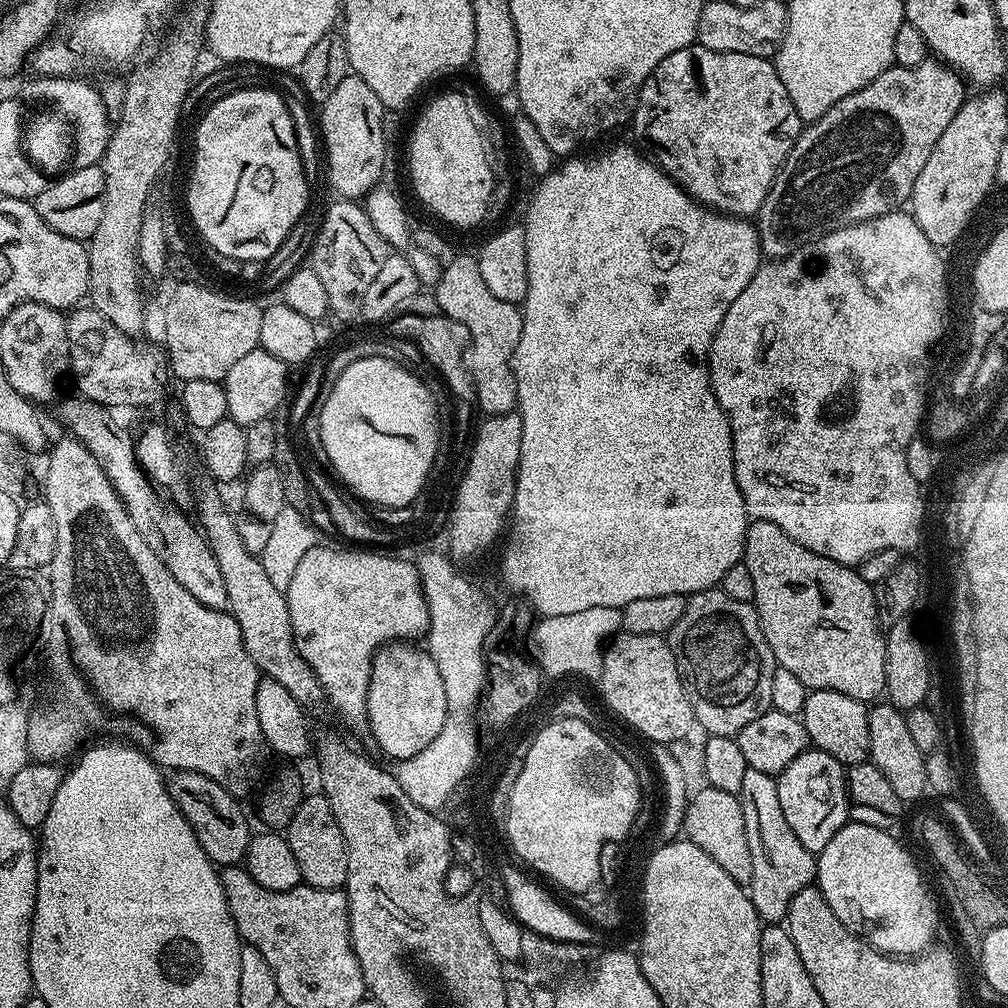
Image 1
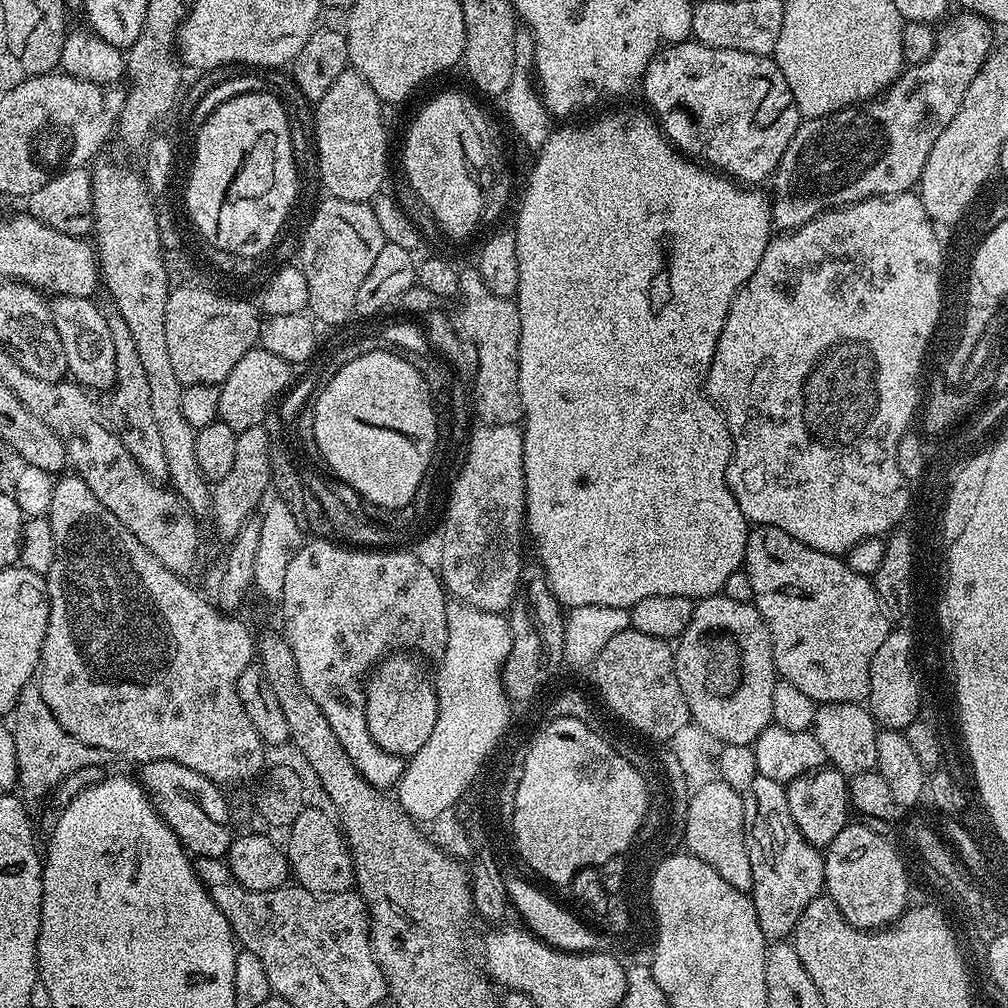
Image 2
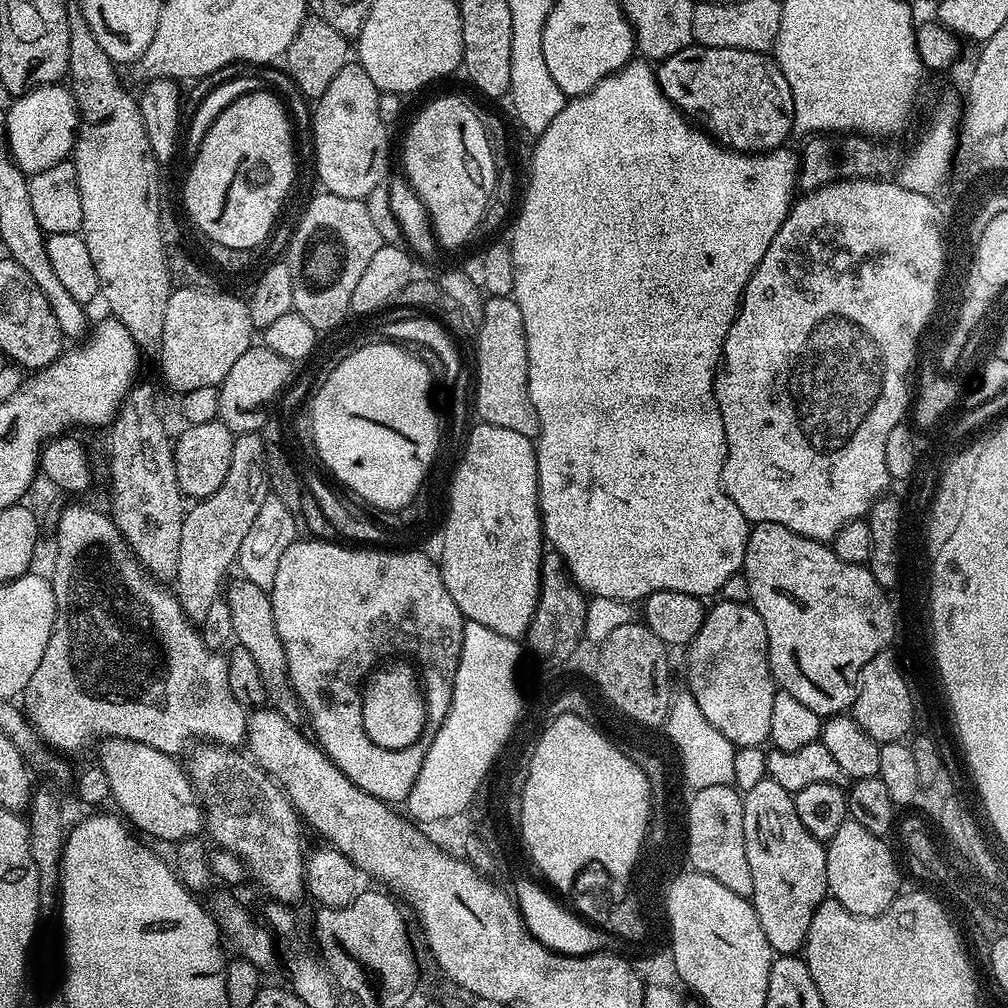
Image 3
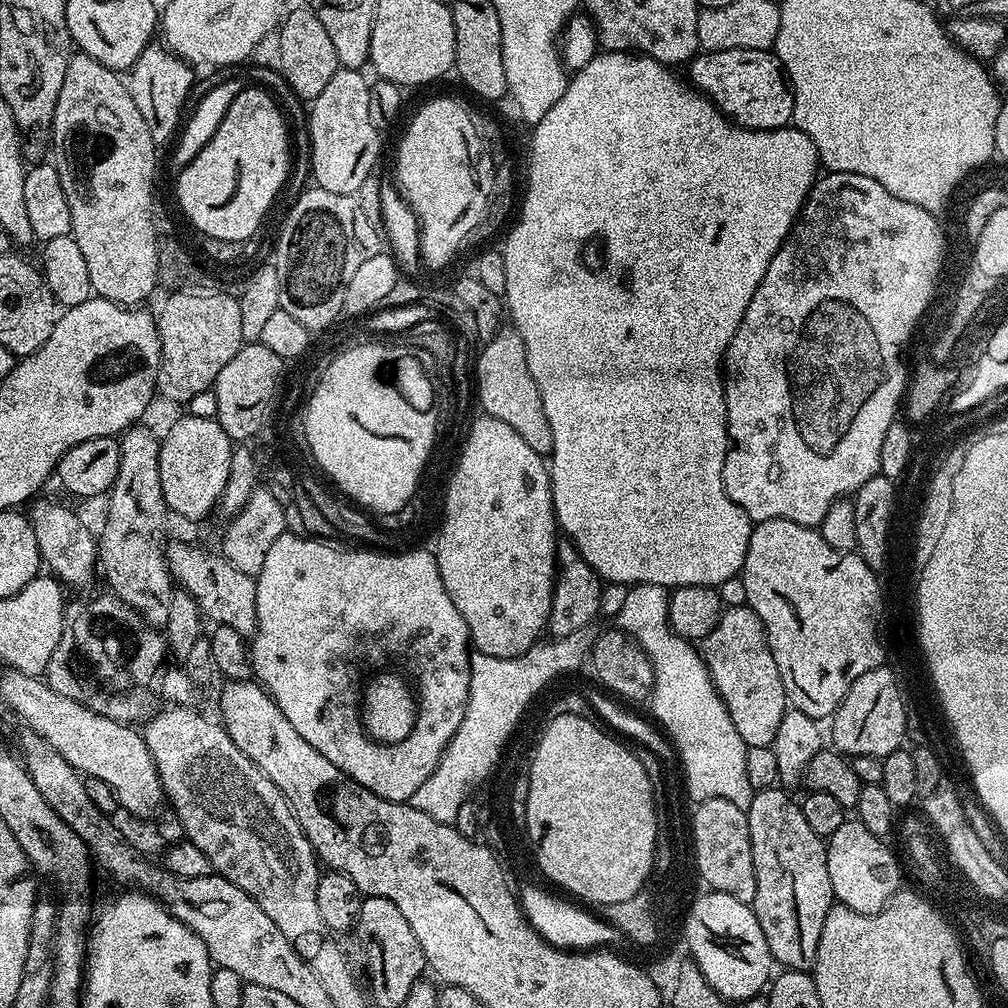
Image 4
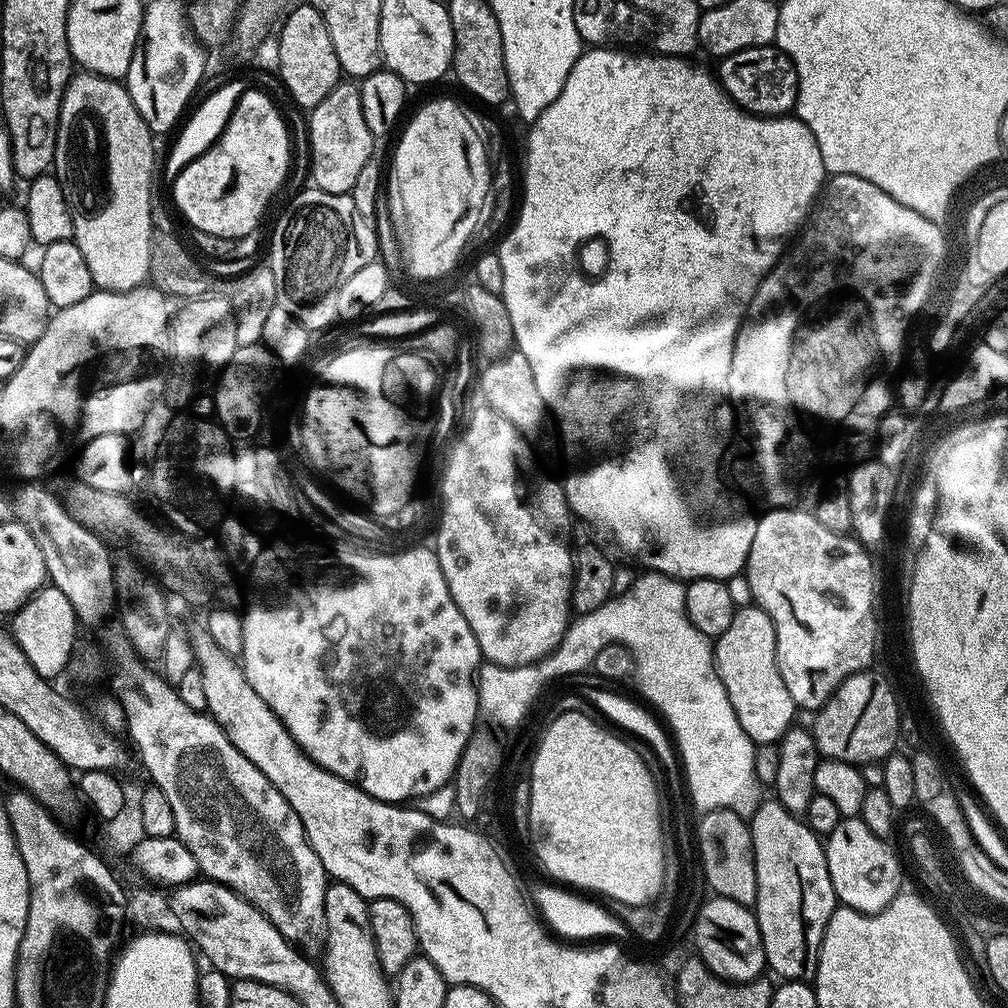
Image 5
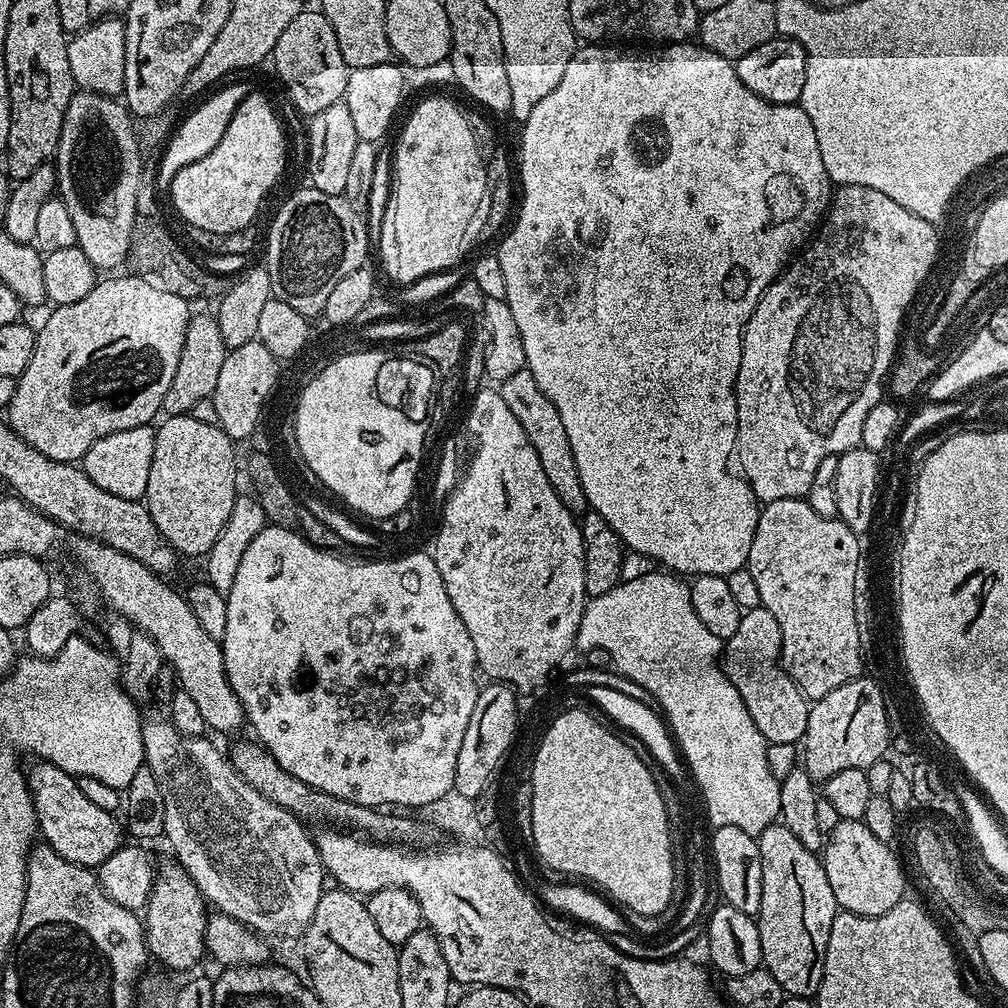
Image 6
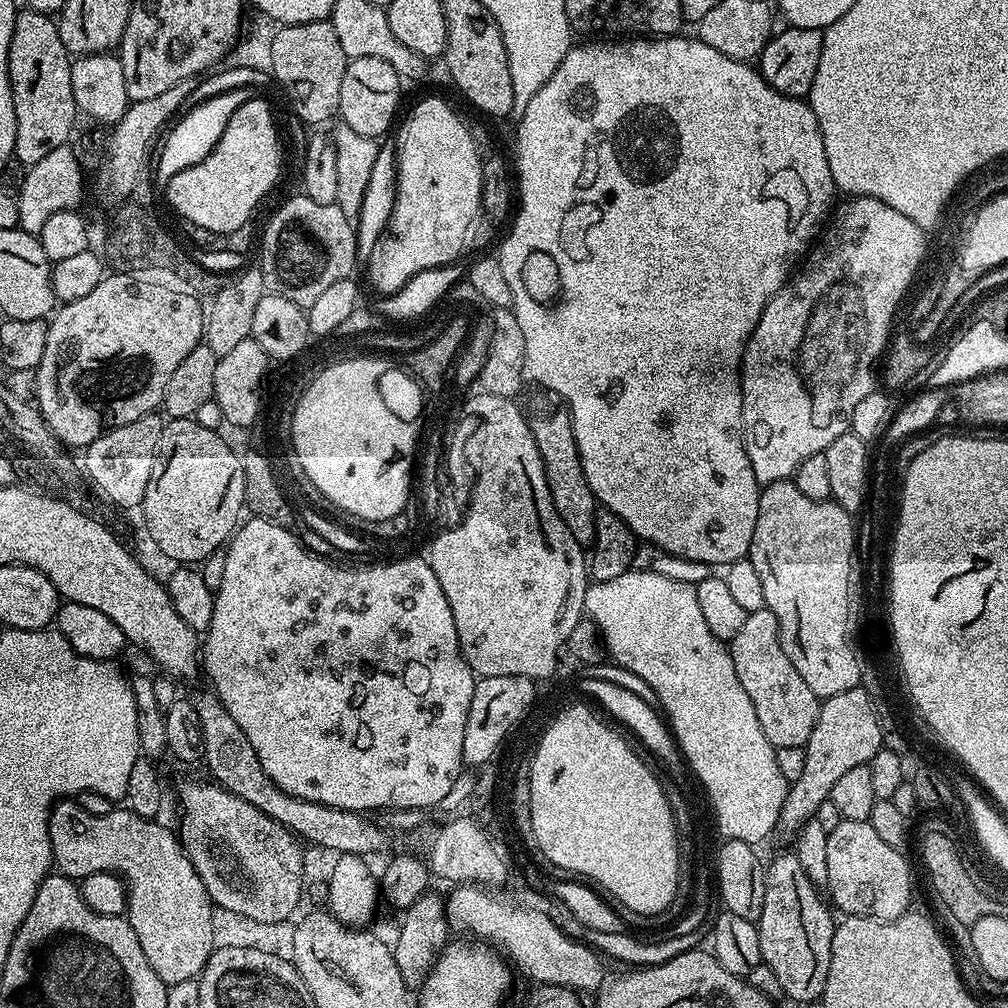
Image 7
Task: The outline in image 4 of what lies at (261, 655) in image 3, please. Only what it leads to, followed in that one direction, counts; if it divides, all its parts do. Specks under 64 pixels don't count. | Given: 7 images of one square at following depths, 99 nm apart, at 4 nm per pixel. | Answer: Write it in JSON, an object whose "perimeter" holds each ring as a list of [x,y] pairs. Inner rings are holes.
{"perimeter":[[[176,540],[164,549],[164,557],[168,560],[168,569],[173,581],[183,591],[188,592],[196,600],[201,613],[213,621],[213,625],[225,624],[230,630],[238,630],[245,638],[257,635],[256,623],[256,581],[250,574],[244,574],[232,566],[219,551],[207,552],[196,544],[187,544],[184,540]]]}

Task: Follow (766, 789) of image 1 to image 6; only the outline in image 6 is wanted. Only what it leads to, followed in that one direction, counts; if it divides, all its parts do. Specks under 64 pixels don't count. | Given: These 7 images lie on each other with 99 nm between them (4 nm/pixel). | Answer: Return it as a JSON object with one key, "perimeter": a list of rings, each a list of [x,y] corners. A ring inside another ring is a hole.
{"perimeter":[[[782,822],[771,824],[760,833],[758,843],[762,854],[760,959],[785,994],[815,997],[824,973],[830,926],[838,911],[824,861],[817,853],[806,850]]]}

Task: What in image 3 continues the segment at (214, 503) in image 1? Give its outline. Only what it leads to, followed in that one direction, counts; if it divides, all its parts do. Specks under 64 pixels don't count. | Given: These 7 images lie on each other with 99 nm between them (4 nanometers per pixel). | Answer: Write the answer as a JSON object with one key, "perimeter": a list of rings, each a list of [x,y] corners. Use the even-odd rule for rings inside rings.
{"perimeter":[[[79,3],[68,5],[68,29],[70,30],[70,58],[68,59],[67,83],[76,101],[79,125],[75,131],[75,147],[70,159],[76,171],[78,198],[82,200],[82,226],[80,232],[90,250],[90,262],[98,274],[100,296],[108,303],[111,315],[134,338],[141,349],[155,349],[162,338],[162,322],[166,319],[166,302],[170,291],[167,262],[164,260],[163,234],[160,232],[159,208],[160,168],[152,153],[150,138],[146,138],[146,126],[142,122],[140,106],[135,95],[132,96],[120,85],[116,78],[117,65],[98,46],[94,30],[86,26]]]}

